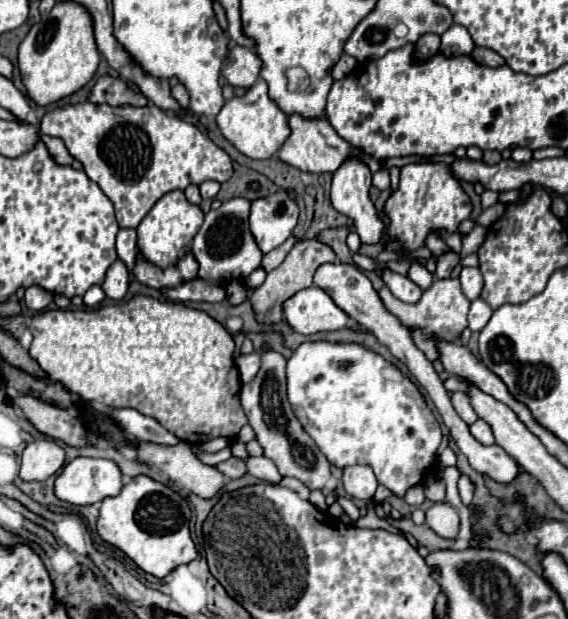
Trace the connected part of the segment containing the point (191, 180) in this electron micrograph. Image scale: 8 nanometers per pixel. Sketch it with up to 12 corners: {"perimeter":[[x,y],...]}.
{"perimeter":[[75,104],[39,124],[137,228],[231,158],[157,106]]}

